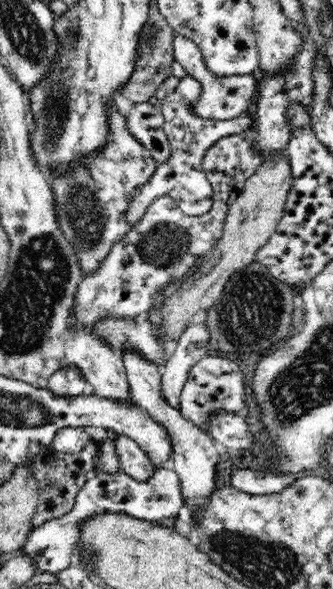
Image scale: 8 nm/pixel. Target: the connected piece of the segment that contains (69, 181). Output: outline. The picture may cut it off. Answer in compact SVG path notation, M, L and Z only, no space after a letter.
M114 103L109 105L107 145L95 153L94 157L77 161L73 173L49 176L59 228L67 240L71 241L83 276L94 272L100 261L107 257L111 246L131 229L131 225L126 222L127 208L158 166L150 152L128 131L126 117L117 110Z

